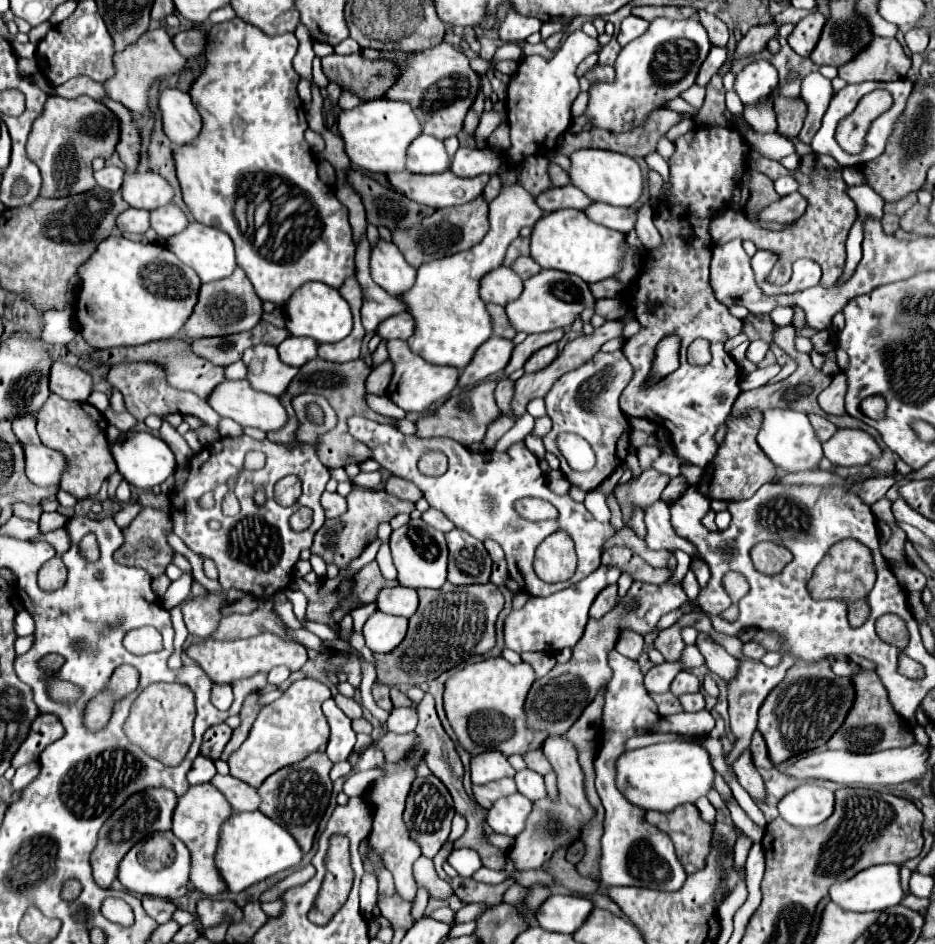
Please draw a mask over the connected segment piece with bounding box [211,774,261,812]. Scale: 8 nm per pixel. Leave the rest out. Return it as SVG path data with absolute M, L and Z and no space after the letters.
M215 774L211 784L217 786L217 790L221 790L221 794L225 794L225 798L231 804L233 812L257 810L259 804L261 804L261 798L257 796L257 790L251 788L249 784L245 784L245 782L239 782L233 776Z

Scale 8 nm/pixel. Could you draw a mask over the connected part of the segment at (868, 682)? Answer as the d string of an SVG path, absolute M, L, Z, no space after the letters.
M861 668L861 674L855 674L851 682L857 690L857 700L853 702L845 722L841 724L841 730L837 730L837 734L833 734L833 738L827 742L827 748L829 750L849 750L855 754L867 754L867 752L871 754L871 752L881 752L889 748L911 746L915 742L911 724L891 708L887 690L881 684L875 670Z

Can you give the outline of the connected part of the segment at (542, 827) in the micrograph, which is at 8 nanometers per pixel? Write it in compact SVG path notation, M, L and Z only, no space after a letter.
M565 736L547 738L543 744L543 752L545 752L553 772L557 774L559 796L557 796L557 800L543 798L541 802L533 802L533 810L531 810L529 818L525 820L525 830L515 836L515 844L507 854L509 860L513 862L515 870L541 868L561 846L567 846L575 838L579 838L583 826L589 824L595 816L595 810L589 806L589 800L585 798L583 770L577 762L575 746Z

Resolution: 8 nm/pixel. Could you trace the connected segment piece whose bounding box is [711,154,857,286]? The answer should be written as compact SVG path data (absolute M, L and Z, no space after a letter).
M809 154L801 158L801 164L797 170L793 170L793 176L799 180L801 188L799 192L809 200L809 206L805 214L795 220L785 230L773 232L765 230L759 224L747 222L741 210L725 210L719 218L713 220L711 236L715 244L725 244L733 238L751 240L759 250L769 250L779 256L779 262L793 264L799 258L811 258L823 268L823 286L833 286L837 278L843 274L845 268L845 240L849 236L849 230L853 222L857 220L857 208L855 202L845 194L845 182L841 178L841 166L831 156L821 154Z

